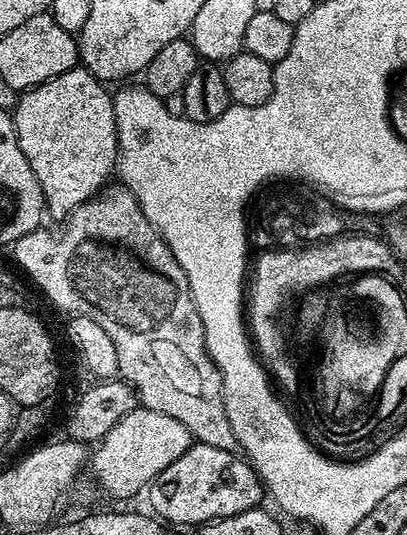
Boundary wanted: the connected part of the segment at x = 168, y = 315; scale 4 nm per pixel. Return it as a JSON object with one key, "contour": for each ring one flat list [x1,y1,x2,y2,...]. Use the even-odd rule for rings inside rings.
{"contour":[[110,184,108,188,98,193,90,201,84,201,74,213,70,213,60,228,59,239,51,237,48,233,37,233,21,241,21,245,18,245,17,256,24,262,26,269,29,269,29,272,33,273,38,281,41,281,41,285,49,291,54,300,61,302,61,305,69,306,71,309,79,309,84,313,90,313,95,323,99,323,103,327,103,331,107,331,107,335,111,335,111,339,115,343,115,351,119,351,117,372,133,386,138,402,144,408,159,411,159,415,171,415,171,419,179,419,179,423,183,423,183,427,187,427,189,436,194,442,237,453,239,449,237,436,235,431,231,431,231,419,227,419,225,400,221,394,221,372,218,371,216,363,209,358,209,352,205,346,205,328,201,322,199,311,193,302,193,296,189,290,189,280,183,271,183,267,172,253,171,247,161,237,160,229,147,219,147,215,137,201,135,194,126,189,124,184]]}

